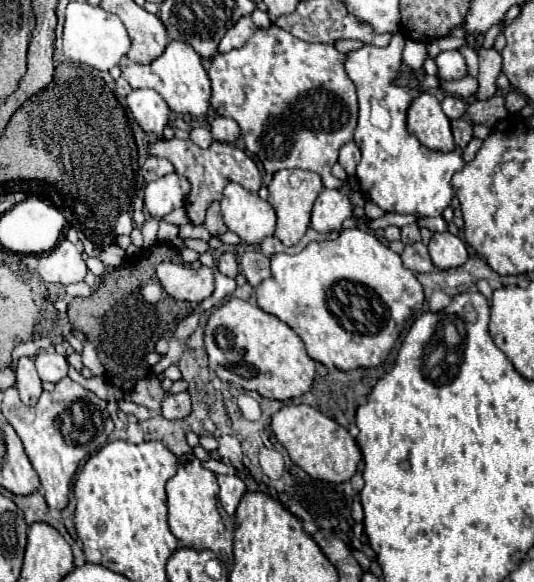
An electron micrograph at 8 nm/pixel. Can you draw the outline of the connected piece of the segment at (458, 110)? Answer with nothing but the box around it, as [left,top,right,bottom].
[441,96,465,120]

